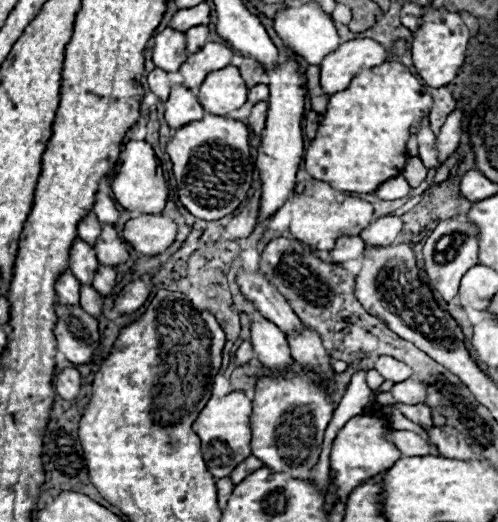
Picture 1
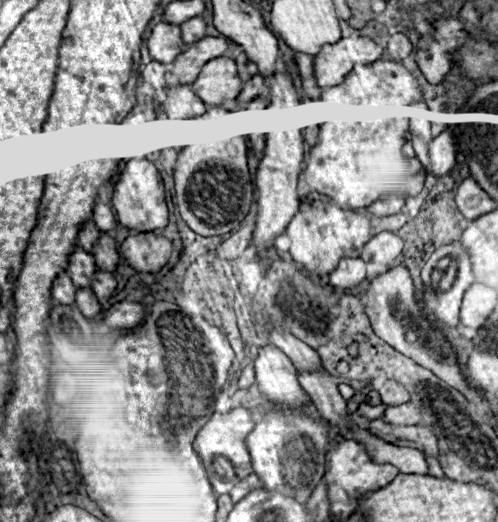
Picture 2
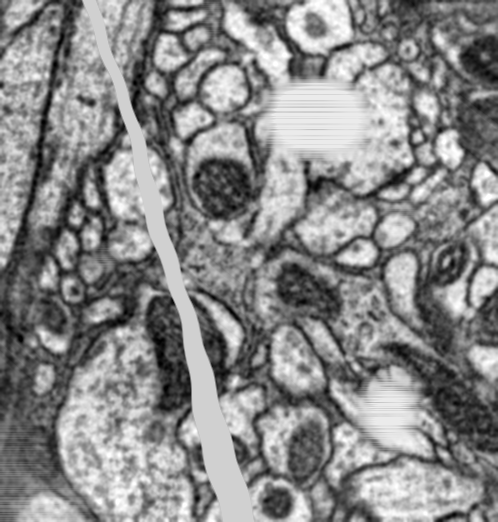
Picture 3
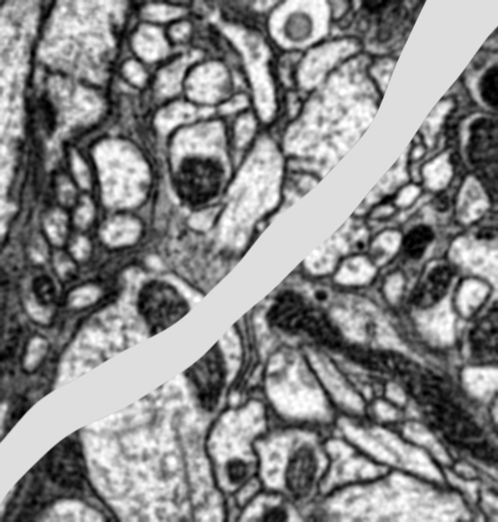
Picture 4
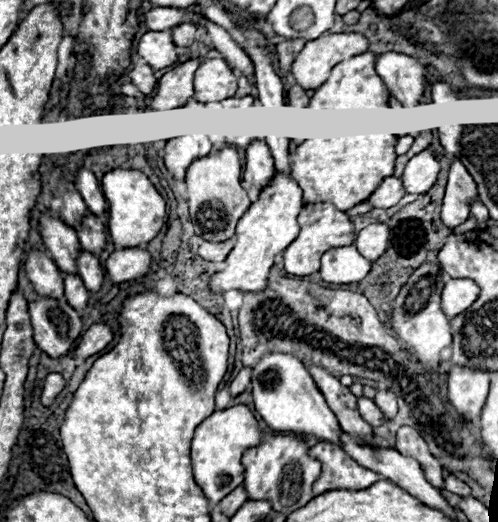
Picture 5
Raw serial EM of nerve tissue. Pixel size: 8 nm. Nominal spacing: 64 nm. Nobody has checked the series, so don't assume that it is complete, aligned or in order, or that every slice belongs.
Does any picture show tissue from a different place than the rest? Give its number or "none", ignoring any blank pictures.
none

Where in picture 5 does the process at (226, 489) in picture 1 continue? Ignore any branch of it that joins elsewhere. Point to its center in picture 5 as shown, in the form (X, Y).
(220, 521)

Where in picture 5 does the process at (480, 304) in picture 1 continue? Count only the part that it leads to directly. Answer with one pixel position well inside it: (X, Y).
(458, 294)

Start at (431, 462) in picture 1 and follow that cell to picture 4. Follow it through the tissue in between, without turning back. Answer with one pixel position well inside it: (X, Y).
(404, 510)

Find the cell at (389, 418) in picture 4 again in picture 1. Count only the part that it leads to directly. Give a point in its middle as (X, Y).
(411, 391)

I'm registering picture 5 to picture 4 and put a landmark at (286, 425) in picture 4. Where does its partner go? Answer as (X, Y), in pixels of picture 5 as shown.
(276, 427)

